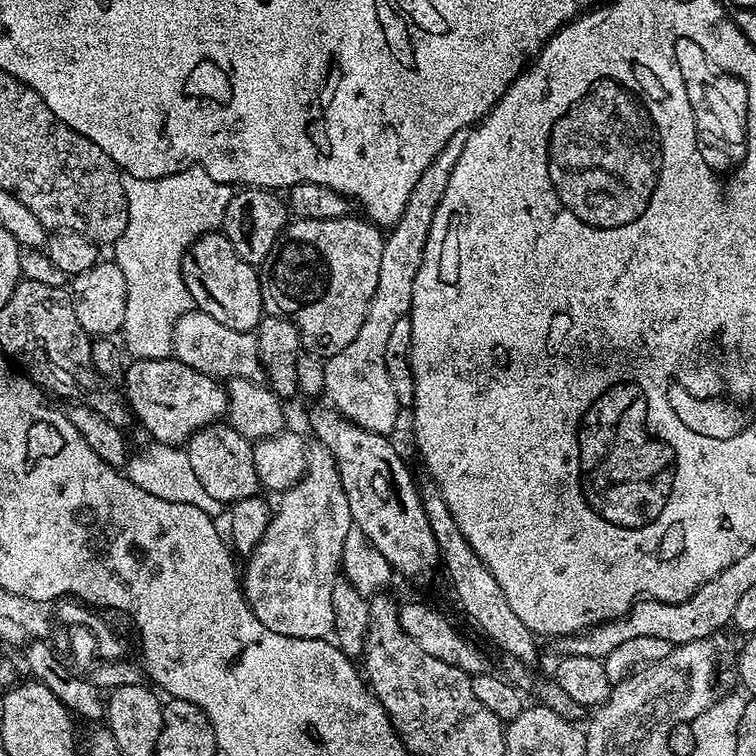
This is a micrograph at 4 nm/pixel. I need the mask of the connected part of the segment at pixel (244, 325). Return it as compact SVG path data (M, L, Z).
M223 231L207 232L197 238L188 249L182 266L186 290L190 290L193 305L210 318L230 326L230 330L255 332L258 322L266 314L262 302L262 286L257 265L238 258L238 250L224 236Z

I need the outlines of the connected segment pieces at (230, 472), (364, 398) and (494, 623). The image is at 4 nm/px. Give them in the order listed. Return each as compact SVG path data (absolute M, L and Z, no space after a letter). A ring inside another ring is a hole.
M217 422L193 434L188 439L186 451L198 482L202 482L210 498L218 498L221 506L231 506L261 491L262 485L254 466L253 447L253 441L242 438L242 434L238 434L231 424Z
M467 131L454 134L454 138L442 146L438 158L426 166L422 178L418 178L414 191L410 193L410 202L406 202L406 210L402 210L402 218L385 235L382 263L378 269L378 290L374 290L362 330L358 330L354 342L350 342L346 350L338 350L338 354L324 360L323 395L328 396L327 403L344 419L379 436L392 434L402 415L394 386L390 386L390 374L386 370L386 341L398 318L411 313L414 278L418 278L418 270L422 266L430 226L442 202L442 194L446 194L450 174L454 174L454 166L458 166L458 157L466 147L467 137Z
M428 482L422 488L420 501L426 510L426 518L430 522L430 530L434 530L434 538L438 542L438 550L442 561L443 571L448 571L448 580L456 591L456 600L460 608L480 627L482 635L486 636L496 648L501 648L501 653L510 658L532 666L540 656L540 648L536 633L530 631L526 622L514 614L510 602L506 602L506 593L502 586L498 586L498 578L490 574L486 562L474 554L474 546L466 542L462 530L458 530L458 522L454 522L454 514L450 514L450 506L446 506L446 498L437 492L436 485Z

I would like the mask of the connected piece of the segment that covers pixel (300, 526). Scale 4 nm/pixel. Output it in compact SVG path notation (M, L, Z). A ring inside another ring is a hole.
M319 442L313 443L309 447L308 469L304 472L302 479L294 487L283 493L279 500L280 505L277 506L276 504L274 511L271 513L269 528L262 535L262 540L258 542L257 548L247 557L246 563L248 565L245 568L243 565L242 587L244 589L244 598L251 606L253 614L258 618L258 622L262 622L262 626L266 626L266 630L274 630L274 634L286 634L290 638L314 638L318 640L327 637L333 631L334 613L331 601L331 587L334 586L338 573L341 571L342 546L345 545L346 534L354 526L352 515L350 514L350 502L346 502L346 490L342 490L342 478L338 474L336 463L328 448Z

